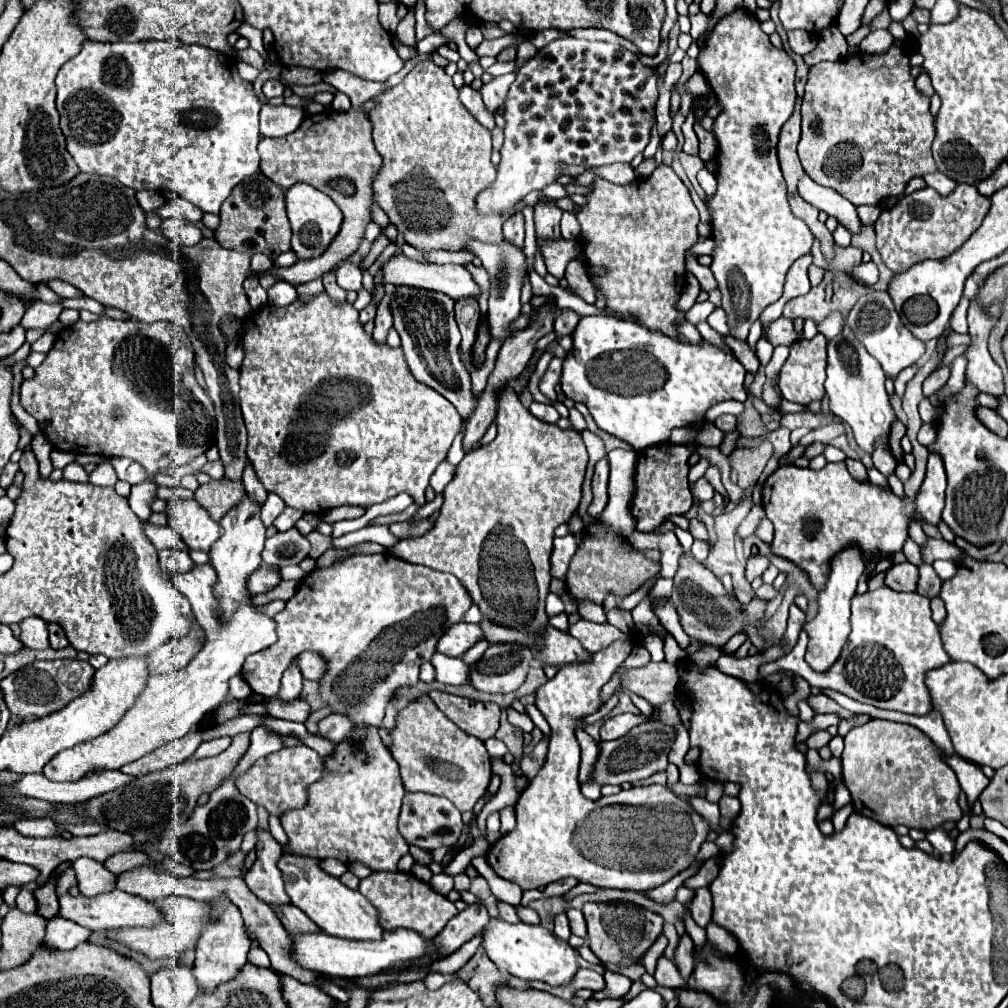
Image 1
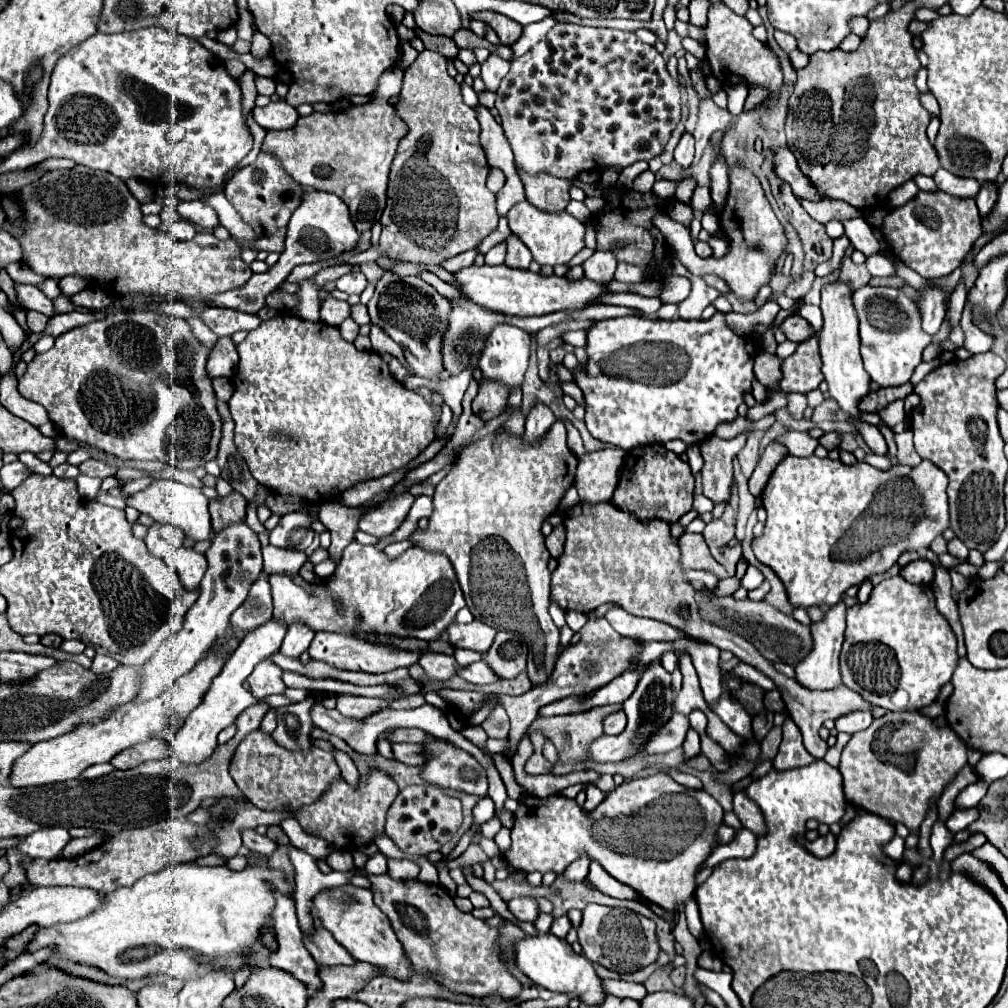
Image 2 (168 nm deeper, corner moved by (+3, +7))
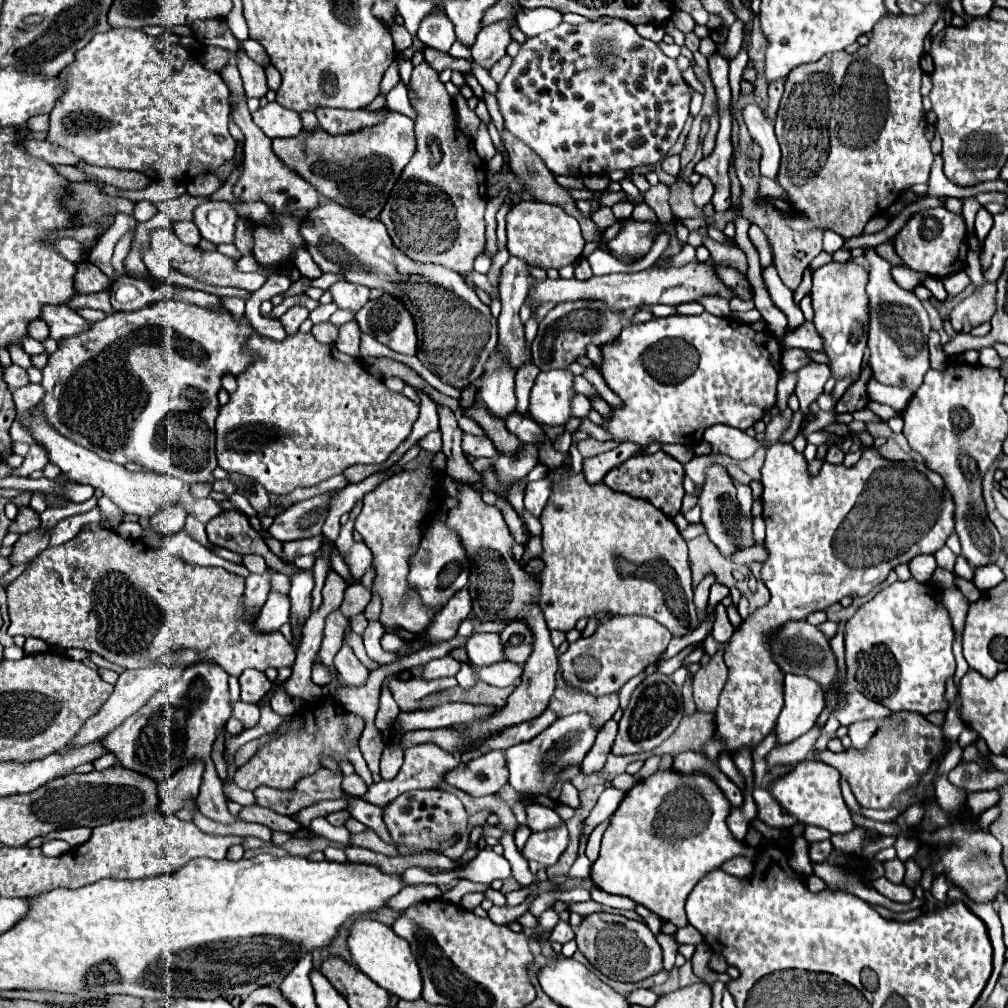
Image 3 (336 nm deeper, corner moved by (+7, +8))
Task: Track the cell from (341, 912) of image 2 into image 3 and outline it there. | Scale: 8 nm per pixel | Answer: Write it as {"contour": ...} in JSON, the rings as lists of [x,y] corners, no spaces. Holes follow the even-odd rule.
{"contour":[[[360,919],[354,923],[350,937],[348,937],[348,949],[352,953],[352,959],[356,961],[358,969],[368,975],[374,983],[390,991],[392,995],[406,999],[406,1001],[416,1001],[422,997],[422,975],[420,967],[416,963],[416,957],[412,955],[412,949],[408,941],[398,937],[390,927],[372,921],[372,919]]]}

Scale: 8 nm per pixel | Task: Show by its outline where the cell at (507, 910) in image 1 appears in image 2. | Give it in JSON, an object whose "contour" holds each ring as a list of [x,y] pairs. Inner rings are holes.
{"contour":[[[514,898],[508,902],[508,910],[520,922],[534,922],[538,916],[538,906],[534,898]]]}

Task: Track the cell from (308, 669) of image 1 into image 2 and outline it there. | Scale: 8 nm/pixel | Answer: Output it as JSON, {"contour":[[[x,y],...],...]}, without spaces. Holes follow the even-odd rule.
{"contour":[[[318,632],[308,648],[308,654],[312,660],[326,662],[338,670],[362,670],[362,672],[372,672],[372,674],[382,674],[390,672],[400,666],[410,666],[418,662],[420,654],[418,652],[392,652],[392,648],[384,648],[378,644],[368,644],[364,640],[358,640],[354,636],[338,636],[334,632]]]}

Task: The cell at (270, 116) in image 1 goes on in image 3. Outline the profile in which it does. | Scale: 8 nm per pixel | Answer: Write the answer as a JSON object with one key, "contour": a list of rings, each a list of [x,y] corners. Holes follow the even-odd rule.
{"contour":[[[268,103],[264,107],[260,107],[258,111],[252,113],[254,123],[270,137],[296,137],[302,131],[302,121],[300,115],[292,109],[286,109],[282,105]]]}

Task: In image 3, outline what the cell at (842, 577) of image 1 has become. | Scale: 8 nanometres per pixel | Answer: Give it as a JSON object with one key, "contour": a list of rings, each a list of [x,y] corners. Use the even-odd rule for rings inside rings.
{"contour":[[[786,675],[784,707],[776,723],[776,745],[786,745],[816,725],[824,709],[820,687],[808,677]]]}

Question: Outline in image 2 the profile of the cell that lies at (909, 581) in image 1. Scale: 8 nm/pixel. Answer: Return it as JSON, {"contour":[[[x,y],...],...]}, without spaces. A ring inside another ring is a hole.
{"contour":[[[916,560],[916,562],[910,562],[908,566],[900,568],[900,576],[902,576],[906,582],[910,582],[910,584],[922,584],[922,586],[926,586],[926,584],[930,584],[932,578],[934,578],[932,568],[934,568],[934,566],[932,566],[928,560]]]}

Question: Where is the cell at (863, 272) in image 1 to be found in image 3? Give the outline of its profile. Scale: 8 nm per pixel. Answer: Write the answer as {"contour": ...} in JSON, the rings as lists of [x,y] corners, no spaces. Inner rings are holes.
{"contour":[[[892,267],[892,277],[896,279],[896,283],[898,283],[902,289],[914,291],[918,285],[924,283],[924,279],[926,279],[928,275],[916,273],[916,271],[908,269],[908,267]]]}

